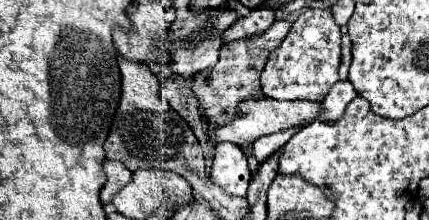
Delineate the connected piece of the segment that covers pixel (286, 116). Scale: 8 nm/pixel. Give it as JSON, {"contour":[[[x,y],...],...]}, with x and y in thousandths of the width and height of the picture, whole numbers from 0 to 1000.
{"contour":[[[571,445],[557,464],[552,500],[548,500],[548,536],[524,564],[524,573],[501,573],[492,600],[483,600],[483,618],[506,655],[506,645],[543,645],[552,655],[571,709],[576,709],[578,755],[585,791],[597,782],[604,764],[604,741],[590,709],[590,645],[608,618],[622,618],[622,609],[636,609],[636,600],[650,600],[650,591],[664,591],[664,582],[678,582],[678,573],[692,573],[692,564],[720,564],[730,545],[739,545],[748,509],[748,473],[725,473],[716,455],[678,455],[678,464],[655,464],[655,455],[636,455],[636,445]]]}

